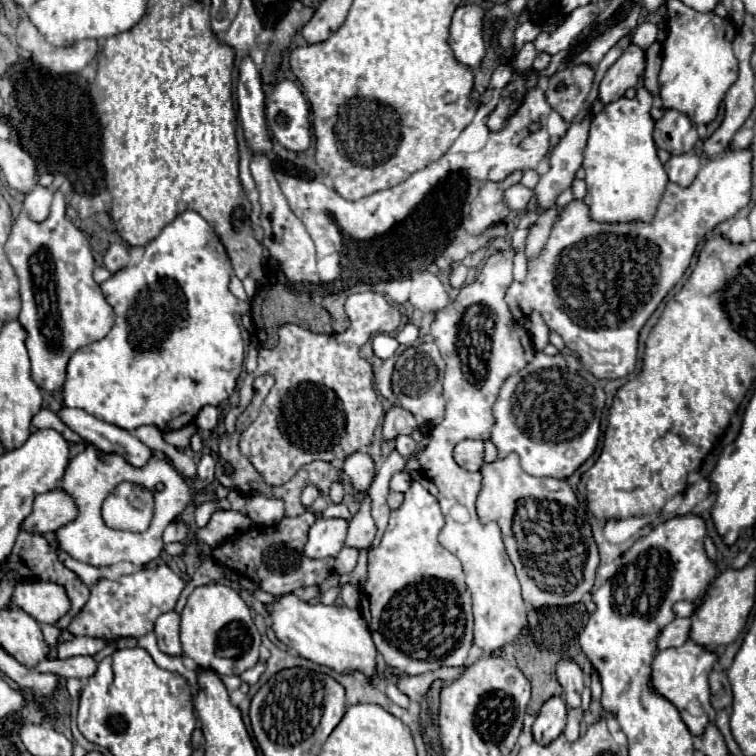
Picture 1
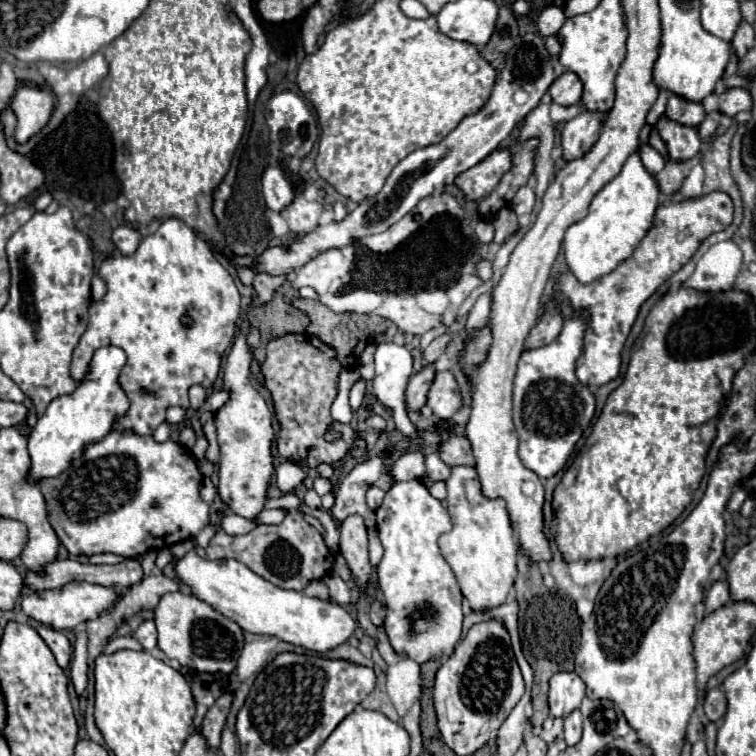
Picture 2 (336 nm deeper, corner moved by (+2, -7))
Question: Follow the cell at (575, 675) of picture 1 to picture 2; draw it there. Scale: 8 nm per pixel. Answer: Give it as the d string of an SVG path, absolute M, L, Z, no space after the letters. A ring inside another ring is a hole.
M573 711L565 717L565 743L575 745L581 739L581 727L583 727L583 717L581 711Z

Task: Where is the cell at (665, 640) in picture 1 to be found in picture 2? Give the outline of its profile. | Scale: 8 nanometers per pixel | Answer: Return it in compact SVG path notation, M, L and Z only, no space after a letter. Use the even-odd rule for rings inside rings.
M717 581L713 583L713 587L709 589L707 597L705 597L705 607L707 607L707 613L727 605L731 601L731 593L729 593L729 583L727 581Z

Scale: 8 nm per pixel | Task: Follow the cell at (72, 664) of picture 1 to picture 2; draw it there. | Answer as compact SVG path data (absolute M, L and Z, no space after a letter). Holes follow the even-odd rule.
M41 625L41 627L37 629L37 633L43 637L43 641L45 641L45 643L49 645L49 649L53 651L59 667L67 669L67 665L69 665L69 661L71 661L73 649L71 649L71 643L69 643L69 639L65 637L65 633L55 631L55 629L49 627L49 625Z

